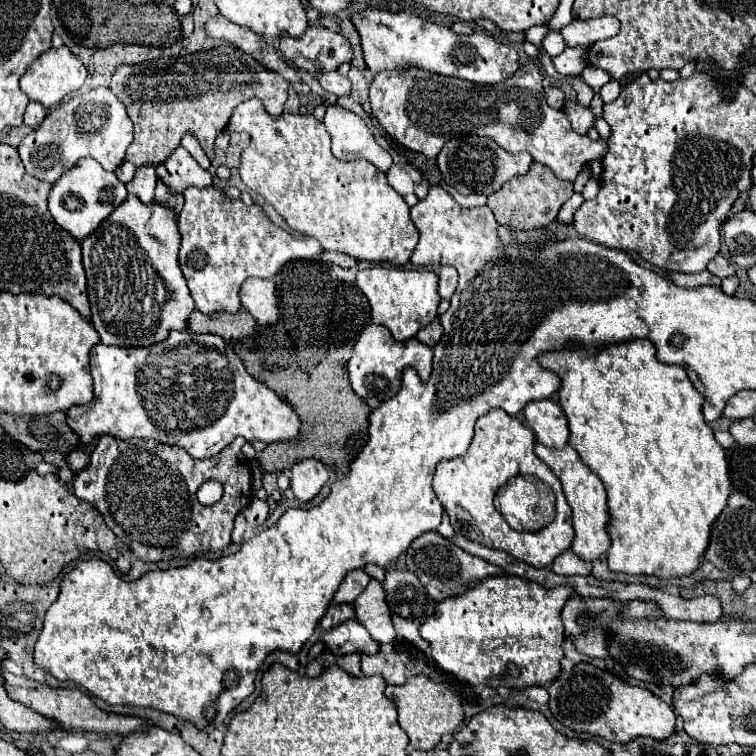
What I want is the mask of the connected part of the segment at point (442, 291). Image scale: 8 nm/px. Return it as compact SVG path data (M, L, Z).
M443 266L439 272L439 296L449 300L457 288L457 270L453 266Z

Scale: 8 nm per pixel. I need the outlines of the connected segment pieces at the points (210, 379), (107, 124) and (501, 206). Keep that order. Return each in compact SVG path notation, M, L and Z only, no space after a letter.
M169 332L167 340L153 344L151 348L117 348L117 346L105 346L105 344L95 344L91 350L91 376L95 380L95 396L89 404L83 406L75 406L67 412L67 424L71 424L71 428L81 436L83 444L89 444L93 436L103 436L103 434L113 434L117 438L153 438L159 440L161 444L171 444L171 446L181 446L185 448L193 458L197 460L205 460L215 456L217 452L221 452L227 444L233 442L235 436L243 436L247 442L253 440L261 440L265 444L273 444L273 442L283 442L283 440L295 440L299 436L301 430L301 418L297 416L297 412L283 402L271 388L263 386L261 382L257 382L255 378L249 376L249 372L245 370L243 362L239 360L239 356L233 352L233 348L219 336L215 334L193 334L193 332Z
M95 88L53 108L43 124L21 140L19 156L29 174L53 184L81 158L95 158L105 170L113 172L123 162L131 140L133 124L123 108L123 102L119 102L109 88Z
M531 164L531 170L523 176L511 178L507 184L503 184L501 190L489 196L487 206L495 214L495 220L503 226L511 226L513 230L535 230L535 228L545 228L557 218L559 208L563 206L565 200L573 196L573 184L567 180L559 180L551 168L545 164Z

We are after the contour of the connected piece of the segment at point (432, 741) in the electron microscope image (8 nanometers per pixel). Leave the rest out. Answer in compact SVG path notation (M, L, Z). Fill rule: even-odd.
M423 674L415 678L411 676L401 686L387 686L385 696L389 696L397 706L399 724L407 732L413 750L423 750L423 752L433 750L443 736L455 734L457 728L463 724L463 708L459 698L445 684L435 684L423 678Z

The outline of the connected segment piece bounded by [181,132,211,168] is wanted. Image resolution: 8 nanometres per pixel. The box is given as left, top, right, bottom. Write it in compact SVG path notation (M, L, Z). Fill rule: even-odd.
M187 132L187 134L183 136L183 140L181 140L181 146L183 146L183 148L185 148L185 150L187 150L187 152L189 152L189 154L191 154L203 168L209 168L211 162L209 162L209 158L205 156L203 148L199 146L199 142L195 140L195 136L191 136L191 134Z

